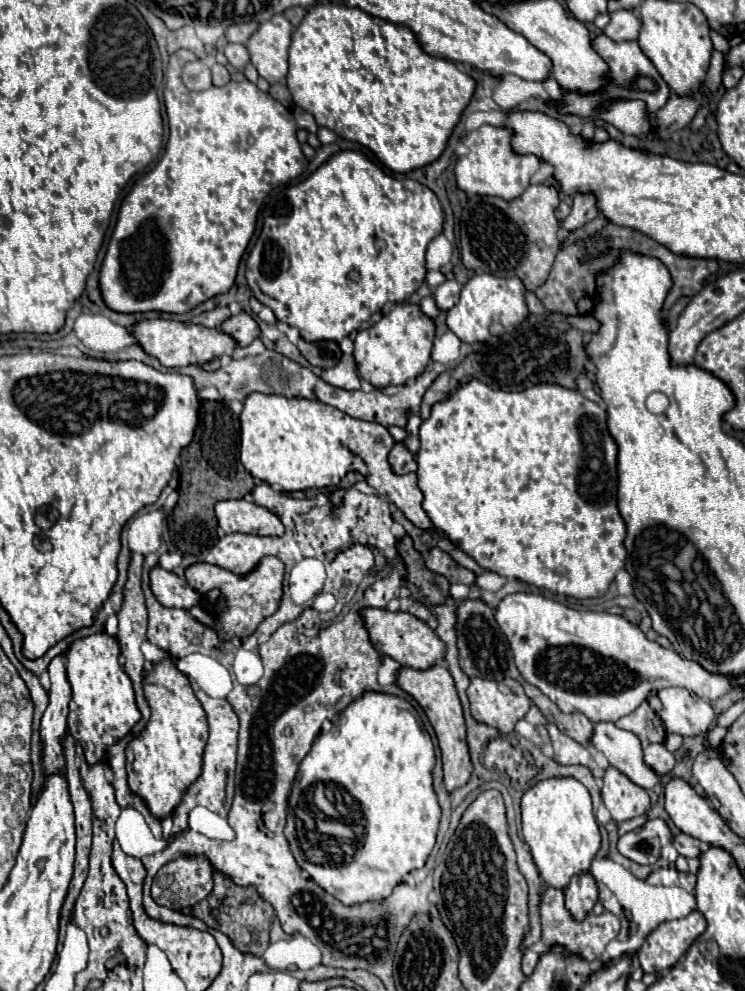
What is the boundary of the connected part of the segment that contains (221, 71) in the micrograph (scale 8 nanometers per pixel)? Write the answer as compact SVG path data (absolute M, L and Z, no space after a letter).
M214 64L214 66L212 66L212 84L214 84L214 86L224 86L224 84L228 84L228 82L230 82L230 74L228 74L226 66Z

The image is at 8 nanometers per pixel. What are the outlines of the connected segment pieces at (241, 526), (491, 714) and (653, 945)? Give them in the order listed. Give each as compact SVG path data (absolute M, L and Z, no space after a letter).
M246 500L216 502L216 518L226 534L232 532L246 532L246 534L256 532L260 536L284 534L284 526L274 512Z
M474 678L466 692L474 720L496 728L502 734L510 734L516 722L522 720L532 706L530 698L516 680L492 682Z
M698 910L690 912L686 918L662 922L652 934L648 934L638 952L642 970L650 974L672 968L704 930L706 920Z

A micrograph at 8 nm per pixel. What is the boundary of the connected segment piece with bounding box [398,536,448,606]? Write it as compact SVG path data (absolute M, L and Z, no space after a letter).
M404 536L398 542L398 554L406 564L406 582L412 592L412 598L426 606L444 602L444 598L448 596L448 580L426 570L424 558L422 558L422 574L420 574L420 554L414 550L410 536Z

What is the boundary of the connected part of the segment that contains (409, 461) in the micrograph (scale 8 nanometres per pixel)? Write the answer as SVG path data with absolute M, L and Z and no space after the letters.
M396 442L396 444L394 444L394 448L390 450L388 460L390 460L390 464L392 464L392 470L396 470L396 474L406 474L406 472L416 470L416 460L414 460L414 456L408 452L408 448L406 448L404 442Z

